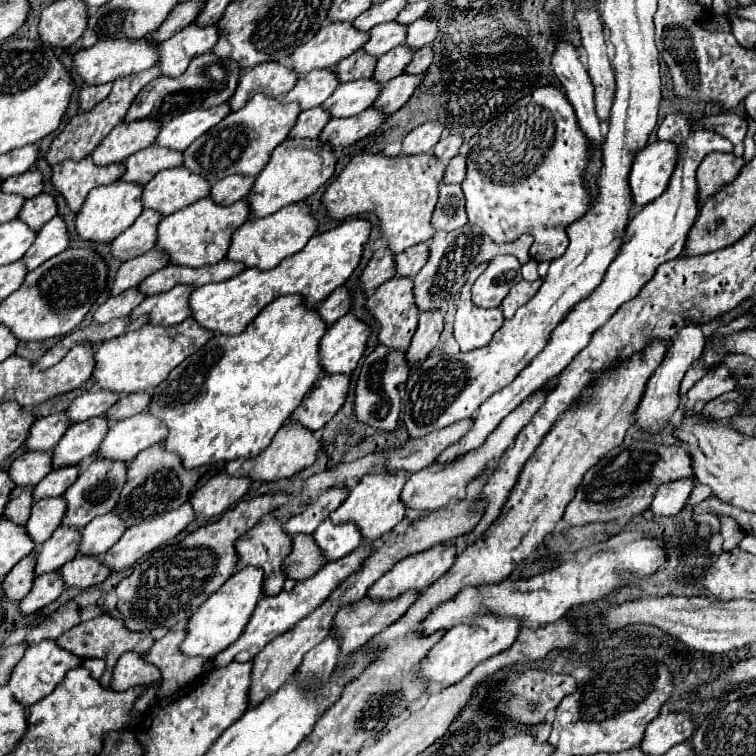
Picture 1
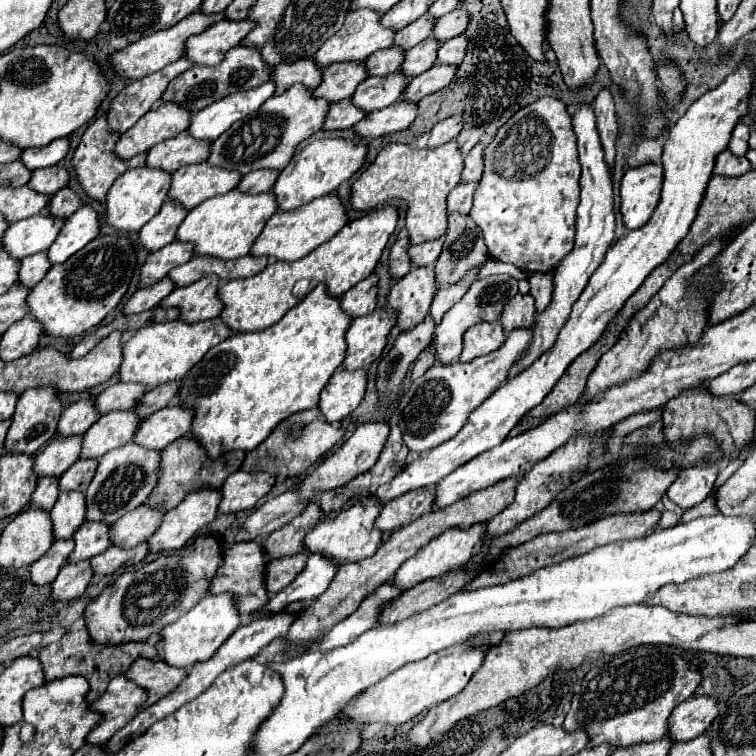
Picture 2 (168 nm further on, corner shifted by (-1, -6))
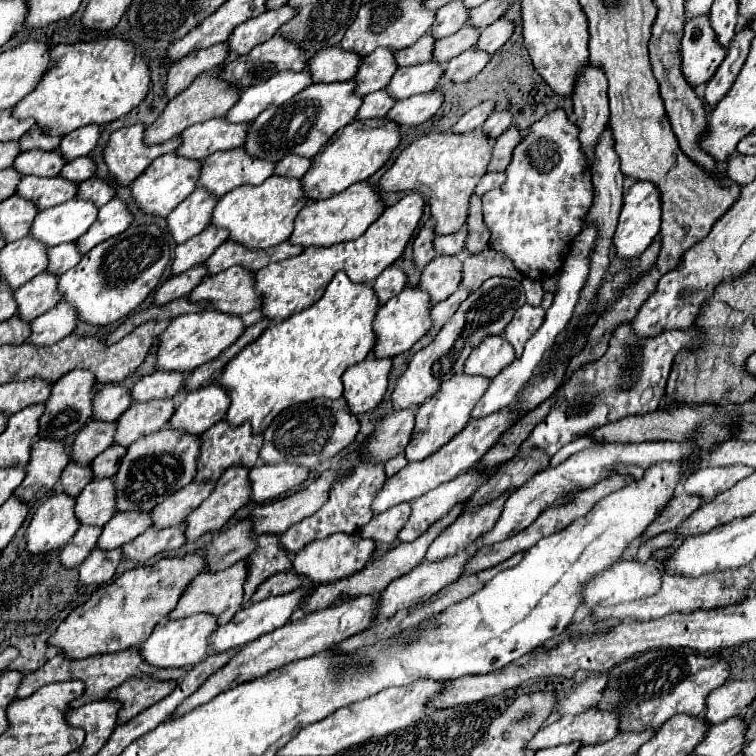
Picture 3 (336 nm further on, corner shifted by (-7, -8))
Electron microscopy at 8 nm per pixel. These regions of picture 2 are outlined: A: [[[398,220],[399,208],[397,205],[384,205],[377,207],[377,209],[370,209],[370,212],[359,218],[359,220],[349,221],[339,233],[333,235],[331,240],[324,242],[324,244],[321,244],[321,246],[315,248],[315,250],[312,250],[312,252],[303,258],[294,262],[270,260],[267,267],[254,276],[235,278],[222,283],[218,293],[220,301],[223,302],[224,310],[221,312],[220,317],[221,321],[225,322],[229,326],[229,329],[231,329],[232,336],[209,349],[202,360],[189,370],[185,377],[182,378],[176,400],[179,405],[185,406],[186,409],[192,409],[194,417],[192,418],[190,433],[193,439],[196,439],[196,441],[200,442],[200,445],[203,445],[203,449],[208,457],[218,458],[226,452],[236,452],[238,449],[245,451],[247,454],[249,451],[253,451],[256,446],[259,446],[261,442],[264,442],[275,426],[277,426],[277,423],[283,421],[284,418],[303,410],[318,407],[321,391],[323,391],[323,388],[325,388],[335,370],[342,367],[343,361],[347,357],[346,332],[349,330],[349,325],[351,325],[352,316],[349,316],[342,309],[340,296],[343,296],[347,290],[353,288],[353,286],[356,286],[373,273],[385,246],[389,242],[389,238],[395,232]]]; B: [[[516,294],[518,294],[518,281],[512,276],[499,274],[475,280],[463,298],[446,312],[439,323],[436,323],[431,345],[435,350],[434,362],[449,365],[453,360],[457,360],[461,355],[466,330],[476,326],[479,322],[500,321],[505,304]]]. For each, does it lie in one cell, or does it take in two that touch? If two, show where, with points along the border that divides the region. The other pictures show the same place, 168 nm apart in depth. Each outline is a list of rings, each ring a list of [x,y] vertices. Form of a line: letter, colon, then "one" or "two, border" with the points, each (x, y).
A: two, border (339, 297), (329, 293), (325, 284), (320, 282), (276, 322), (265, 329), (232, 333)
B: one

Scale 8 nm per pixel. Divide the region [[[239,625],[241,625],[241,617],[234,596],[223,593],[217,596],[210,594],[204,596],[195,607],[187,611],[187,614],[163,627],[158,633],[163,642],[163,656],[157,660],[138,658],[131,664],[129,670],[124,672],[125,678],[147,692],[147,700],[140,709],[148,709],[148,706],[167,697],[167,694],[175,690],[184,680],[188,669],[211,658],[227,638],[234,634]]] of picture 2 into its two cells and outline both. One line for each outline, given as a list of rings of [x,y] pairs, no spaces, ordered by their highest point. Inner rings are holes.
[[[230,593],[206,595],[187,614],[172,624],[163,627],[158,633],[163,642],[163,656],[160,658],[175,668],[190,669],[199,662],[211,658],[215,651],[234,634],[241,625],[241,617],[235,605],[234,596]]]
[[[159,657],[157,660],[138,658],[124,675],[147,692],[147,700],[140,709],[148,709],[148,706],[167,697],[167,694],[175,690],[187,673],[188,669],[168,666]]]

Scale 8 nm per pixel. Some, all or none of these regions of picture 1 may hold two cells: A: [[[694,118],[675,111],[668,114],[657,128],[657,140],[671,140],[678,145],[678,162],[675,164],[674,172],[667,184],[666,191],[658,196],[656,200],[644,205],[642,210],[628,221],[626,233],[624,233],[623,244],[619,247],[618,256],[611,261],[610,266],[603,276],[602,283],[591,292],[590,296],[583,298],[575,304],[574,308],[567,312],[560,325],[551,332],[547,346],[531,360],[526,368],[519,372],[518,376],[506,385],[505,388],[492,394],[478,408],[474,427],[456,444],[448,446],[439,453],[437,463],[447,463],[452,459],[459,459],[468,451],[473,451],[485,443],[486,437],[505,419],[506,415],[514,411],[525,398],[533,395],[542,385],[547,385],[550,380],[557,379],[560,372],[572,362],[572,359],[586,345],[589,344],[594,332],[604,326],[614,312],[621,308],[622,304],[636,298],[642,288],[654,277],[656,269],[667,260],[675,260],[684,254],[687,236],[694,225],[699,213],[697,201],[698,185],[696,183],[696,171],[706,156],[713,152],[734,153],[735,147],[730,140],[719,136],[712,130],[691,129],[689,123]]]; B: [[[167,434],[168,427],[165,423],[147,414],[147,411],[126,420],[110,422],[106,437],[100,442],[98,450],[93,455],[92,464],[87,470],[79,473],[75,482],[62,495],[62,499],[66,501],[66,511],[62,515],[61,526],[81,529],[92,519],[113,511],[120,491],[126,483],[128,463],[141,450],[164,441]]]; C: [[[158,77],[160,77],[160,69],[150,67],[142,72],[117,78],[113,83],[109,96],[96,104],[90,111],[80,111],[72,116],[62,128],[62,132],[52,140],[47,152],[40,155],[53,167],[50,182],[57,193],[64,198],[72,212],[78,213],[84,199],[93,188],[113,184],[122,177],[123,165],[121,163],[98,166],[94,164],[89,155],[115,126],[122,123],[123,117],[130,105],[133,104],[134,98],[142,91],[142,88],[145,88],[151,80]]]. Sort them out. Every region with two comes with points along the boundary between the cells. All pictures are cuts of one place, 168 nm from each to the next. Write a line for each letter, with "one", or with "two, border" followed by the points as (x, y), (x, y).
A: one
B: two, border (94, 459), (101, 458), (111, 461), (125, 461), (127, 463)
C: two, border (88, 156), (79, 160), (63, 159), (53, 167)

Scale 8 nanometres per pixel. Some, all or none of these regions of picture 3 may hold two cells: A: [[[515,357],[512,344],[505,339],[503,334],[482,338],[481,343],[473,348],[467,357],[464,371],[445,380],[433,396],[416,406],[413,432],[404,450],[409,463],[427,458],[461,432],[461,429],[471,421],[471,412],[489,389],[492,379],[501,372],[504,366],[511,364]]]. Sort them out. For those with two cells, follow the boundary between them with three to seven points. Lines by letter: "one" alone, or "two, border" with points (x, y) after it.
A: two, border (462, 372), (477, 374), (492, 378)

